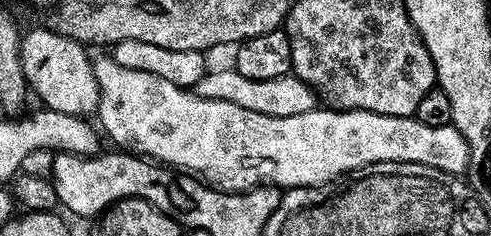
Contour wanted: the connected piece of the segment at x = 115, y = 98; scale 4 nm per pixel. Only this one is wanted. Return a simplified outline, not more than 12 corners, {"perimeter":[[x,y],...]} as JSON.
{"perimeter":[[93,64],[113,146],[215,191],[469,168],[453,124],[292,117]]}

